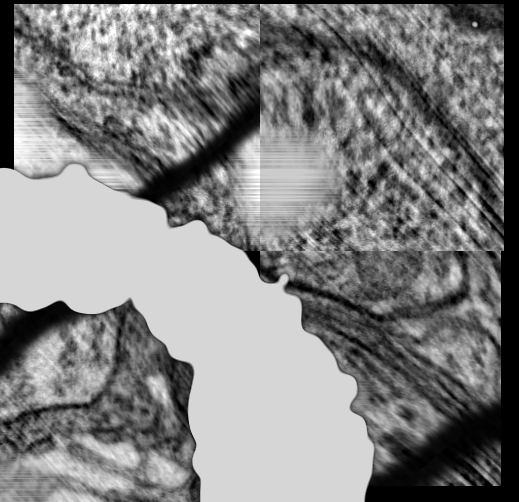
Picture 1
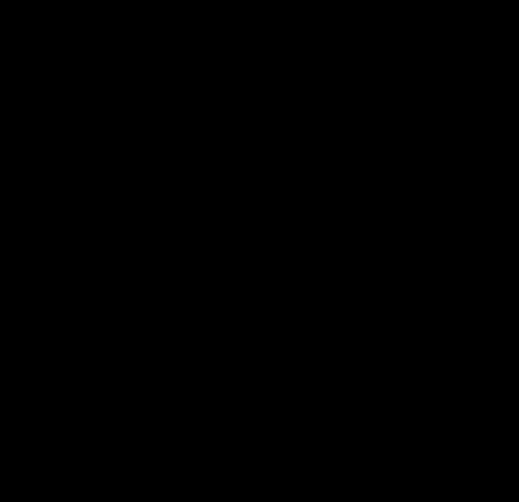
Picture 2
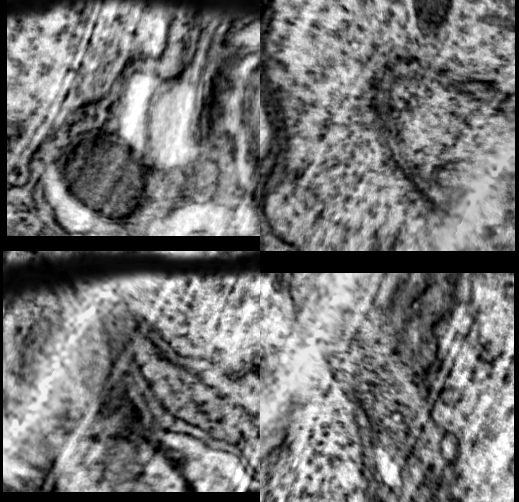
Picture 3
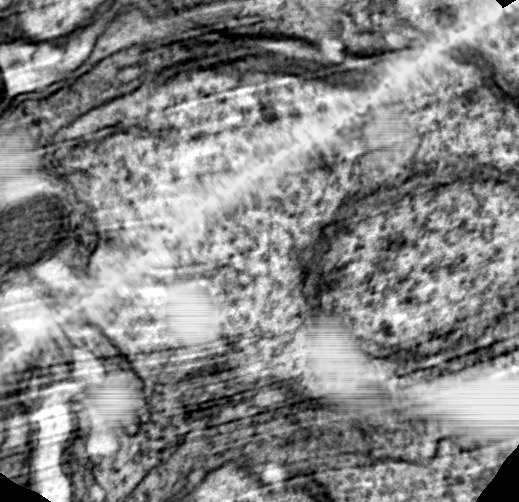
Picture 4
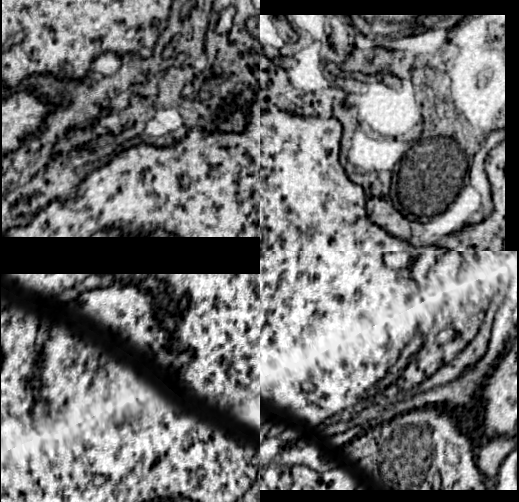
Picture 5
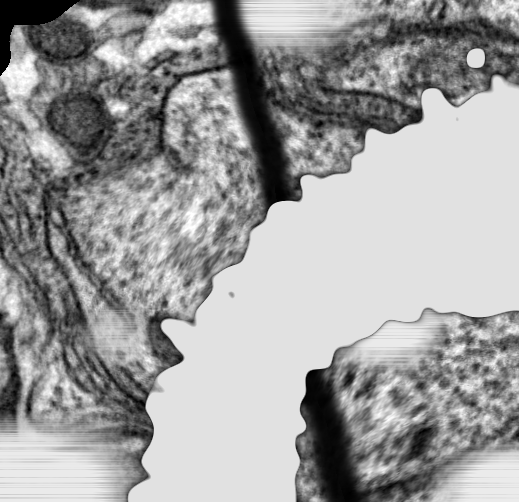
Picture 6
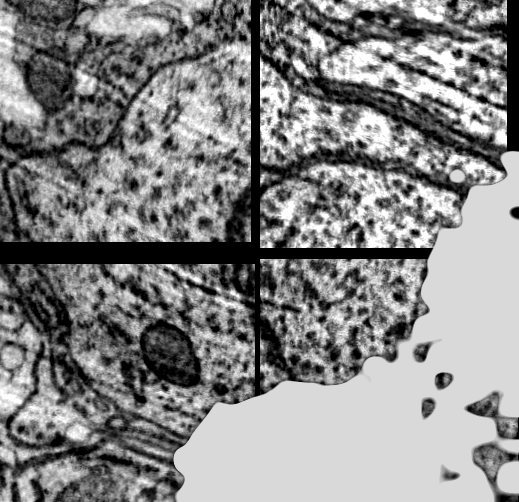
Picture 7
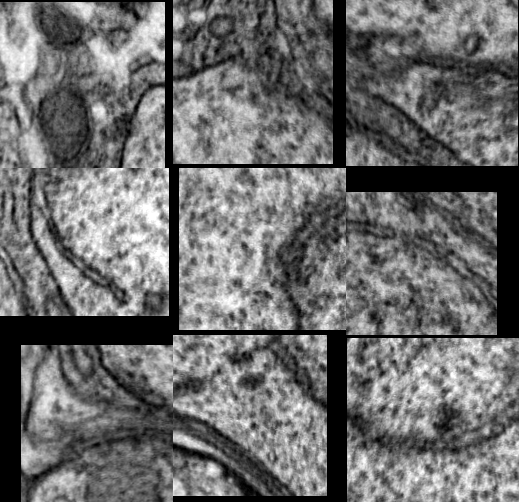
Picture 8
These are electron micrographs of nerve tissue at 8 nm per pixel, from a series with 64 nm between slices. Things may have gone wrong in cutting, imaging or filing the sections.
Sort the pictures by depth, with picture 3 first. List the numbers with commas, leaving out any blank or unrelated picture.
3, 5, 4, 8, 6, 1, 7

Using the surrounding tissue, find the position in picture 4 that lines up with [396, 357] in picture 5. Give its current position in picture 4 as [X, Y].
[178, 83]

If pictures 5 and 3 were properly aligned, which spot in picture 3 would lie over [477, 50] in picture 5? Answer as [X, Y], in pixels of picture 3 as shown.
[229, 229]

